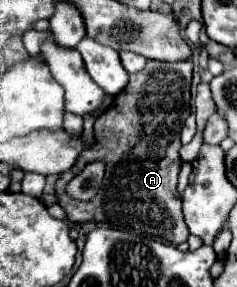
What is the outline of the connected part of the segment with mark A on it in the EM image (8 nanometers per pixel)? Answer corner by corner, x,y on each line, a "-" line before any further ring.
147,61
145,69
129,75
127,87
95,121
97,145
87,153
81,153
75,163
77,171
81,171
85,163
97,159
107,165
101,191
89,203
75,201
65,195
65,191
57,193
59,205
75,225
97,221
173,245
187,241
189,231
183,221
181,203
173,193
181,167
179,133
185,119
191,115
191,75
191,61

